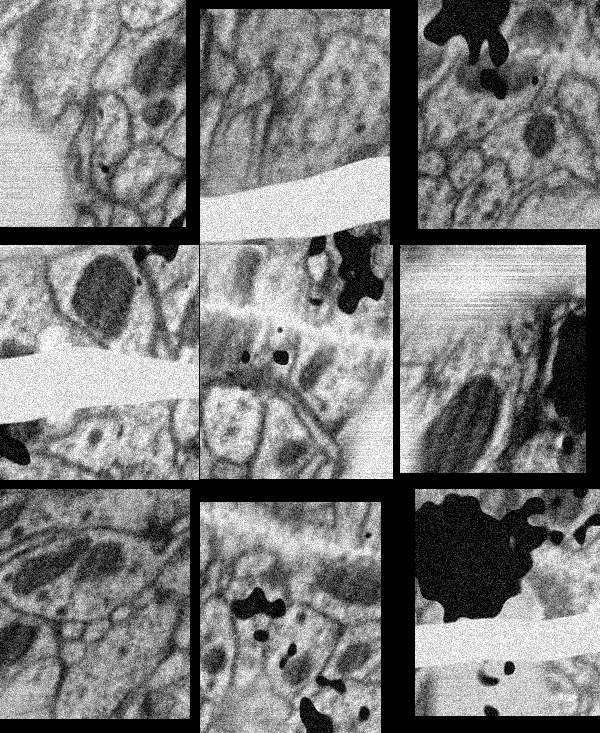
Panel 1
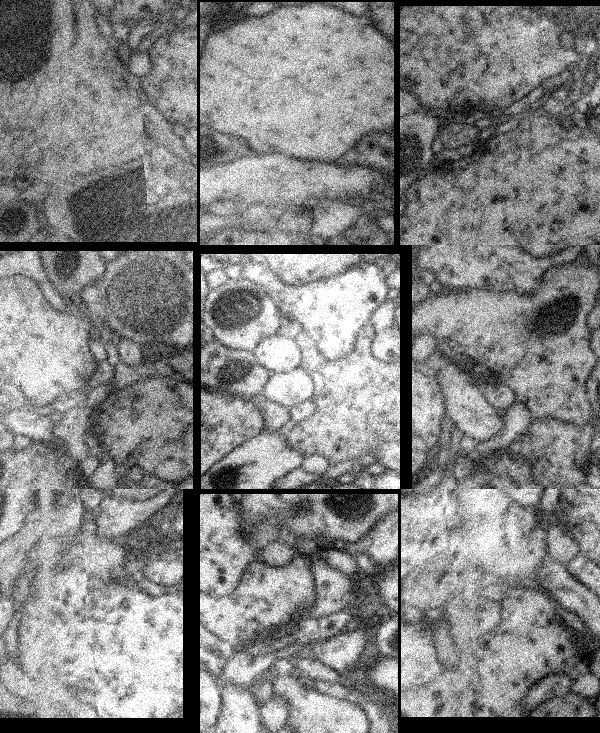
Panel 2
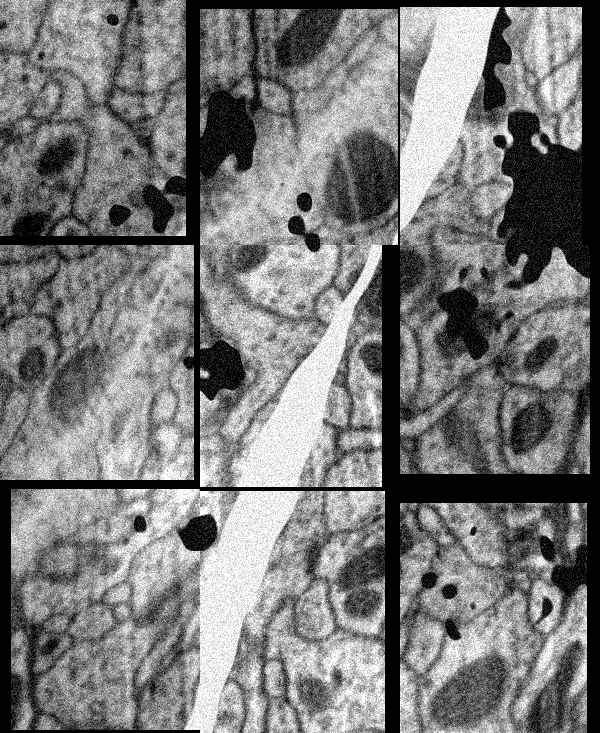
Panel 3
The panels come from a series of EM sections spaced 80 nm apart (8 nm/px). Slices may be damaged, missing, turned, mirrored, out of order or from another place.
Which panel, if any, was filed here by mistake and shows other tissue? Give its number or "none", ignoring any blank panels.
2

